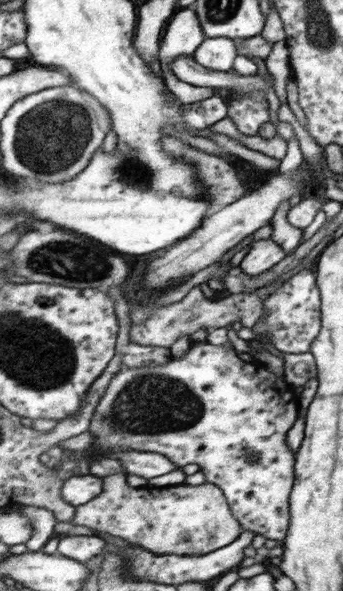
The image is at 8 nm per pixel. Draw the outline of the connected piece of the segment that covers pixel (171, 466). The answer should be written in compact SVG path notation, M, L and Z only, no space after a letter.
M114 452L113 458L120 459L124 464L124 469L128 470L128 474L136 474L150 480L157 476L162 476L172 472L180 465L176 465L168 456L161 454L144 454L144 452Z

